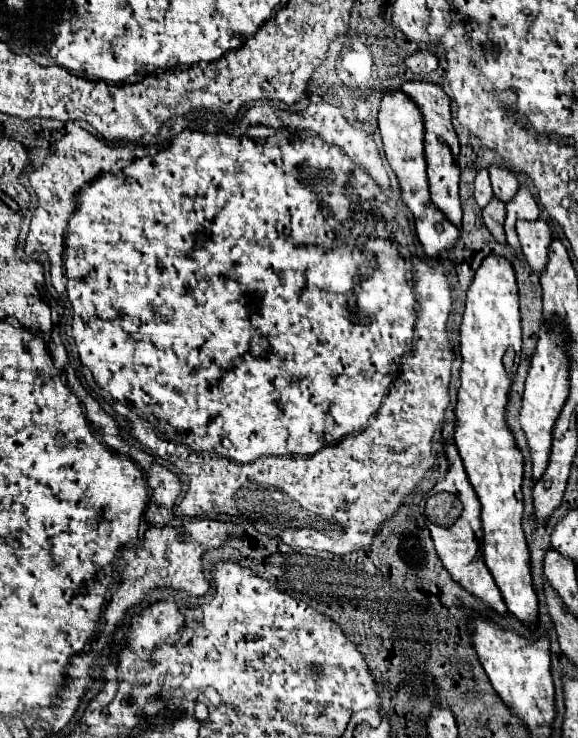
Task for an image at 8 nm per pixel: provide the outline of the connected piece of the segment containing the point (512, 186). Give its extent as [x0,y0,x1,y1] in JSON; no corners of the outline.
[490,165,518,203]

